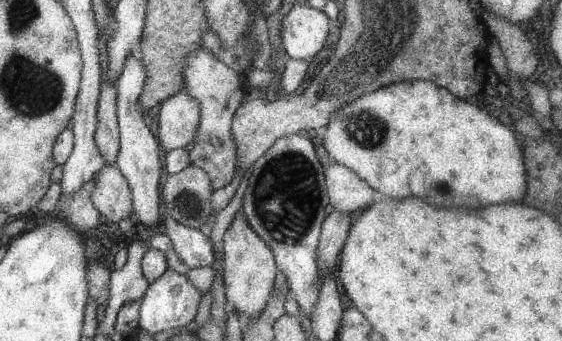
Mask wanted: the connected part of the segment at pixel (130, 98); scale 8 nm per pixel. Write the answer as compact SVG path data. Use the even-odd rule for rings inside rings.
M129 53L127 59L123 63L123 69L121 73L117 76L115 82L115 89L117 89L116 97L116 115L119 131L119 151L115 155L114 166L120 171L121 175L127 181L129 185L129 193L131 193L131 211L133 211L134 217L137 219L135 224L142 224L144 227L153 228L159 219L159 189L160 186L160 173L161 164L159 162L159 149L160 146L155 142L155 137L151 134L149 129L143 123L144 114L140 109L139 103L139 93L143 91L143 82L145 81L145 67L141 63L141 59L136 59Z

